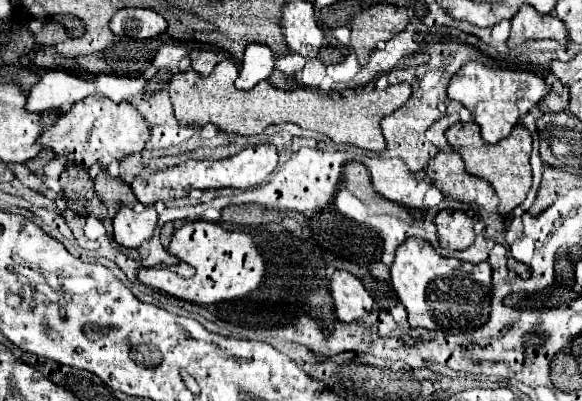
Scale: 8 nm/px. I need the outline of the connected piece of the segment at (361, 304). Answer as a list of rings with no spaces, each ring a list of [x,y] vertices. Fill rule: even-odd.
[[[336,270],[330,276],[330,294],[334,300],[336,316],[342,322],[354,322],[366,316],[374,304],[364,284],[346,270]]]

